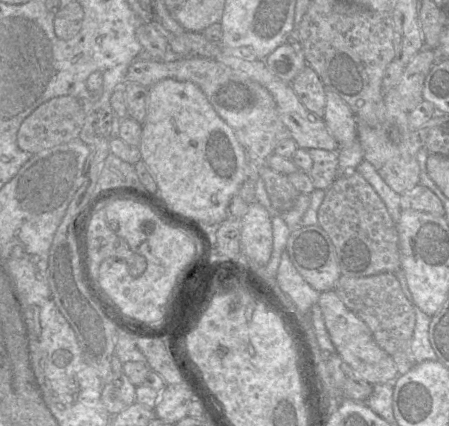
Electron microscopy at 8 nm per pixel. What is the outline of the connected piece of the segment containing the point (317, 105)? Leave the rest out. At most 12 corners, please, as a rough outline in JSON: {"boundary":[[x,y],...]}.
{"boundary":[[306,65],[291,86],[304,107],[323,119],[325,86]]}

